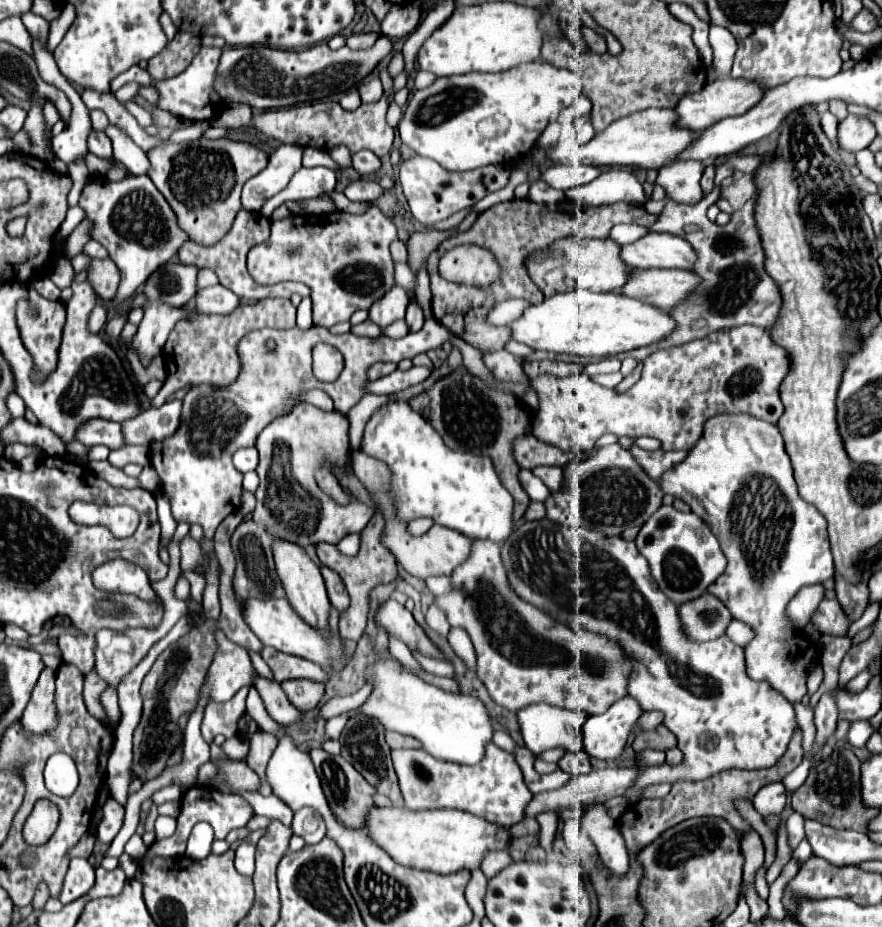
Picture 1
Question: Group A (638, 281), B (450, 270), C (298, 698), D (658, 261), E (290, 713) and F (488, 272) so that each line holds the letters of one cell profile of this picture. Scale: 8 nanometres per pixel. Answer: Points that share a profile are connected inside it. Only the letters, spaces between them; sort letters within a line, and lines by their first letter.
A
B F
C
D
E

